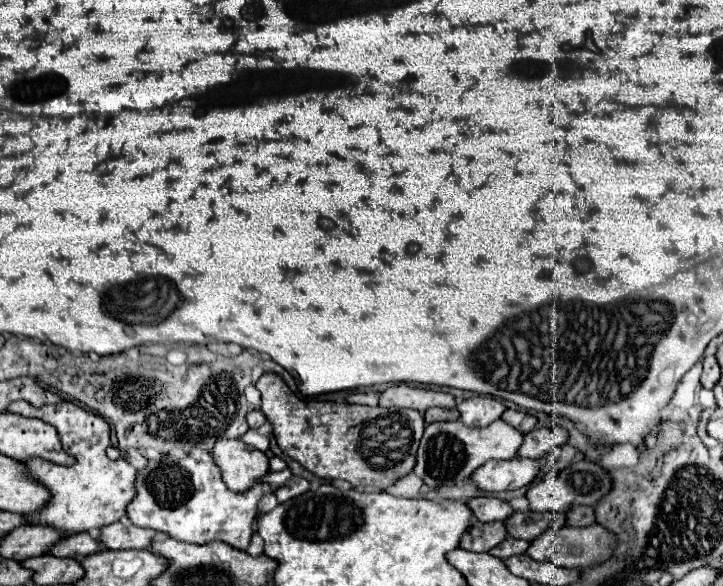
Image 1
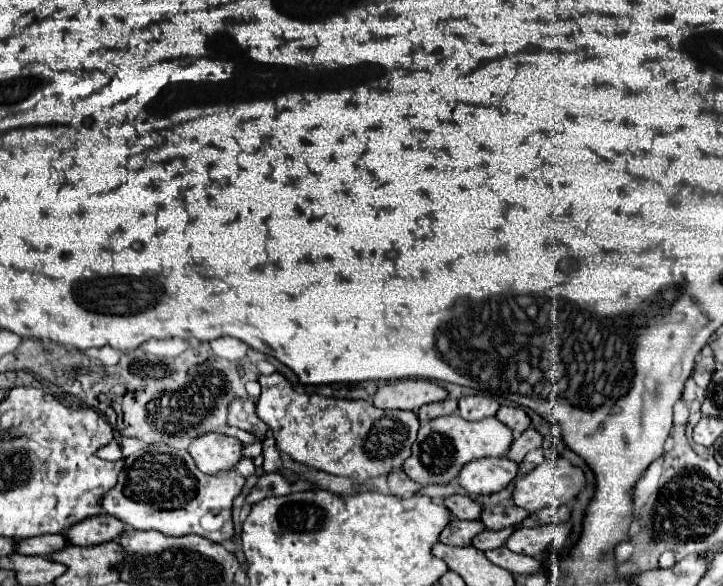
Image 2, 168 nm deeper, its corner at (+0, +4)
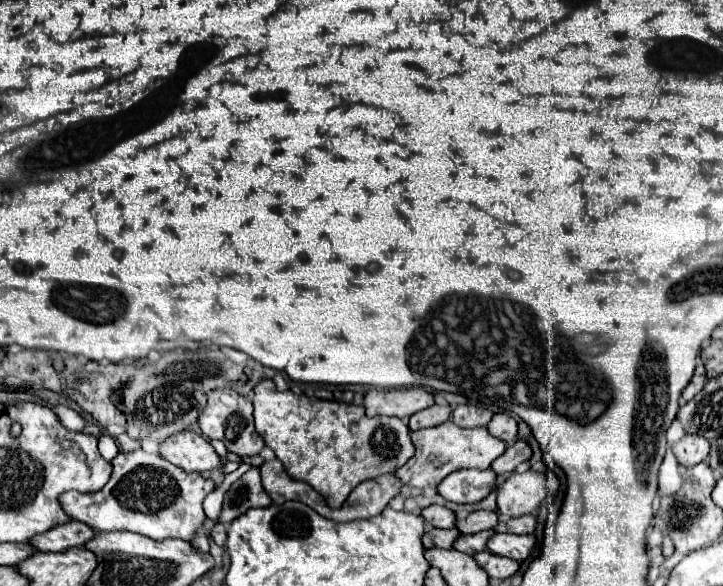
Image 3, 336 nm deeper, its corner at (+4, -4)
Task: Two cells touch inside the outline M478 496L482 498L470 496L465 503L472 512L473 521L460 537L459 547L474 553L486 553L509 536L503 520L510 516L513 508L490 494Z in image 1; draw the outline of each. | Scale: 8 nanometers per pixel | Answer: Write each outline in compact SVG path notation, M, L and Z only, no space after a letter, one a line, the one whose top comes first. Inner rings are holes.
M490 494L478 495L482 498L473 498L470 496L466 506L472 512L473 519L479 522L488 523L503 521L505 517L510 516L513 508L507 502L499 498L494 498Z
M473 519L460 537L459 547L474 553L486 553L508 536L503 521L483 523Z

